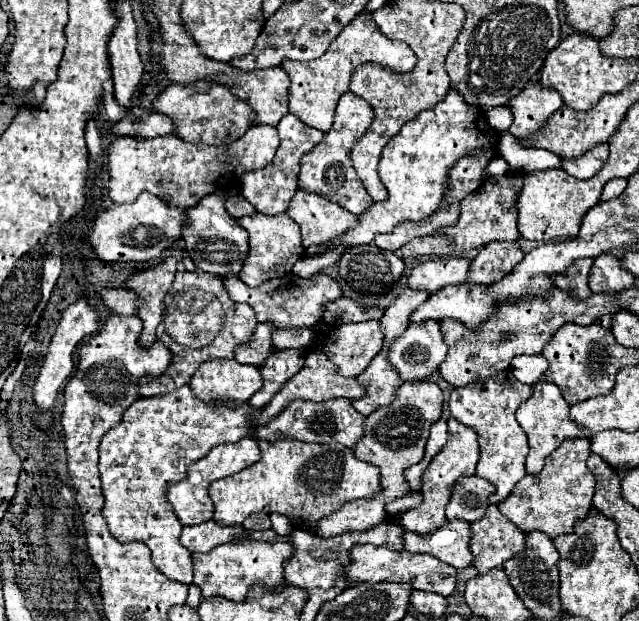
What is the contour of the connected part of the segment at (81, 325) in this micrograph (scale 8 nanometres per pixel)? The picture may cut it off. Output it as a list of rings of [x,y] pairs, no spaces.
[[[80,298],[78,302],[70,304],[64,314],[62,314],[62,320],[56,328],[56,334],[52,336],[52,342],[50,342],[50,348],[48,348],[48,354],[44,356],[44,364],[40,368],[40,374],[36,378],[36,384],[34,384],[34,402],[38,408],[42,410],[48,410],[52,408],[56,396],[58,396],[58,390],[60,386],[70,378],[72,370],[74,370],[74,362],[72,362],[72,354],[76,350],[76,346],[82,342],[82,338],[90,336],[90,334],[96,334],[100,328],[100,314],[96,308],[90,306],[88,298]]]

